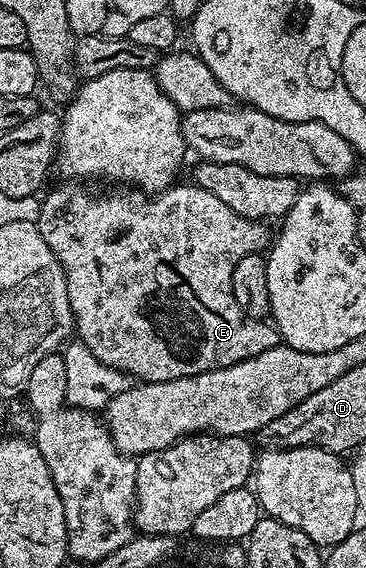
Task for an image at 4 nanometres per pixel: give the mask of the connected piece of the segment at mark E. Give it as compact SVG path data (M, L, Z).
M175 183L170 189L164 189L163 192L154 195L144 195L139 191L86 193L79 186L82 184L63 184L67 185L53 190L47 198L42 198L37 222L39 234L41 239L45 239L45 243L49 243L49 251L53 251L53 255L63 264L63 273L67 277L67 294L71 304L73 326L75 325L76 331L79 332L76 333L78 340L82 341L85 347L89 347L89 351L93 351L93 355L97 355L97 359L101 359L101 363L119 369L126 373L128 378L138 379L143 383L172 381L236 365L249 360L250 357L261 355L280 344L279 331L274 324L258 317L250 317L241 307L241 303L237 303L231 286L233 267L237 267L239 260L245 255L268 248L269 236L267 237L266 224L263 221L254 221L248 217L237 215L237 211L233 211L233 207L225 207L225 203L221 203L221 199L217 199L217 195L213 195L213 191L205 191L200 185L194 183L188 183L188 185Z

